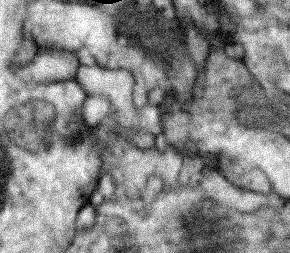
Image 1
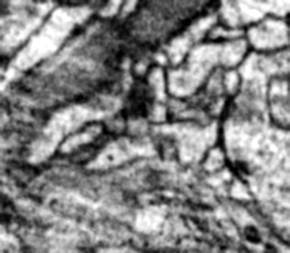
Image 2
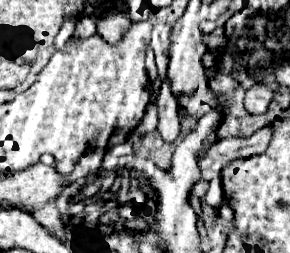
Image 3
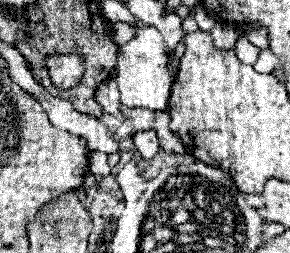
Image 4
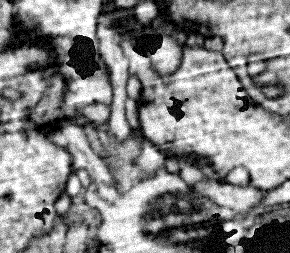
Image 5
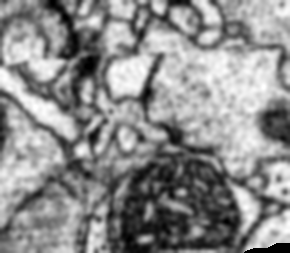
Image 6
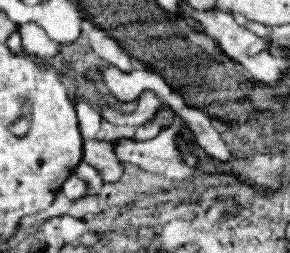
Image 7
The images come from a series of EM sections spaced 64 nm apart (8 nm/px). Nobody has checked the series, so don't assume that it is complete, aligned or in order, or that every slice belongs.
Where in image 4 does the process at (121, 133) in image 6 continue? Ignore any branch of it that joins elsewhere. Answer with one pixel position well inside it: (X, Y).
(146, 142)

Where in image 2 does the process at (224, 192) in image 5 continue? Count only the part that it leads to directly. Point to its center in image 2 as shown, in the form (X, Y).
(117, 152)

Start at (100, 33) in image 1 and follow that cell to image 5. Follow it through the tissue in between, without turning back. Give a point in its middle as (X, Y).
(49, 18)

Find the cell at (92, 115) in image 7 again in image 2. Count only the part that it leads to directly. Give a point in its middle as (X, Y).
(216, 109)

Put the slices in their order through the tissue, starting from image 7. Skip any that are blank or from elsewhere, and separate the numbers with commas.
7, 2, 1, 5, 3, 4, 6

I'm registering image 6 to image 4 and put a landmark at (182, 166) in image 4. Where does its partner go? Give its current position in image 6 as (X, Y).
(166, 149)

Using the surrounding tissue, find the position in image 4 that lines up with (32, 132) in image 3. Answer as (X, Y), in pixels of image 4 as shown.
(284, 150)

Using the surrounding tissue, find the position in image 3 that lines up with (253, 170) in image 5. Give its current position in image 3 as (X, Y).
(35, 155)

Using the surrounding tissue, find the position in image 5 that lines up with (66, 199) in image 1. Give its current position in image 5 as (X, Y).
(43, 189)

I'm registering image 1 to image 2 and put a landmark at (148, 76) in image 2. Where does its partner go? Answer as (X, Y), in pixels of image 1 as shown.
(175, 105)

